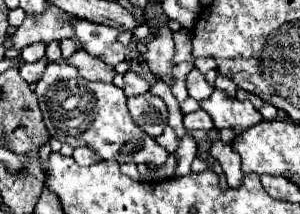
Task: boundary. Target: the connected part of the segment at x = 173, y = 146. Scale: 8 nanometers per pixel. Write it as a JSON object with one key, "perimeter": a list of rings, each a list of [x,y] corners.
{"perimeter":[[[168,126],[168,128],[166,128],[166,130],[156,138],[156,142],[158,142],[160,146],[164,146],[170,154],[174,154],[174,152],[178,150],[178,142],[180,142],[180,138],[178,138],[176,132]]]}

